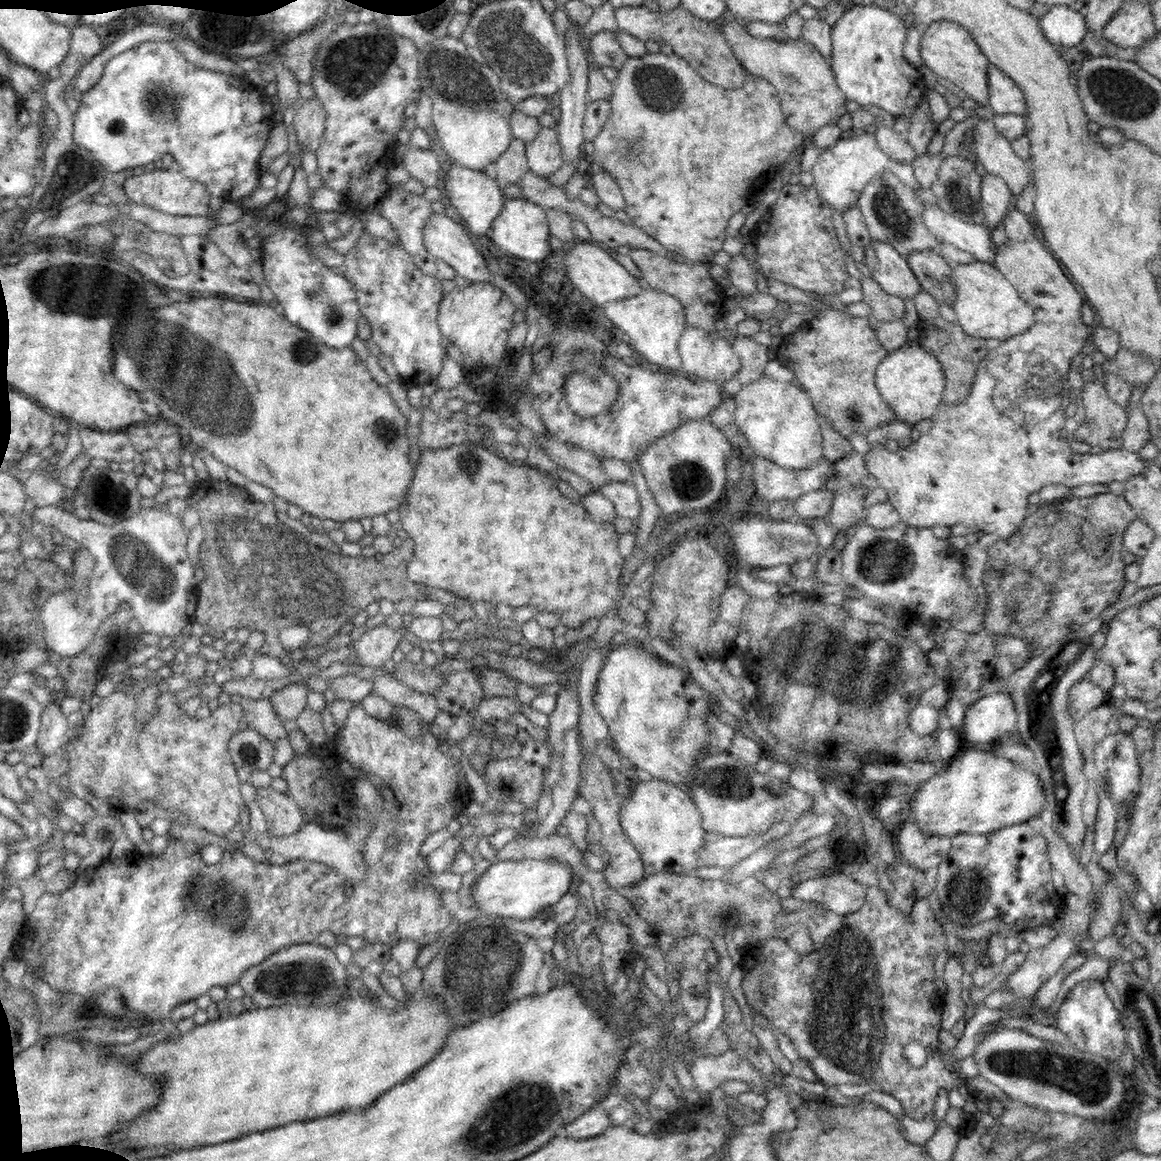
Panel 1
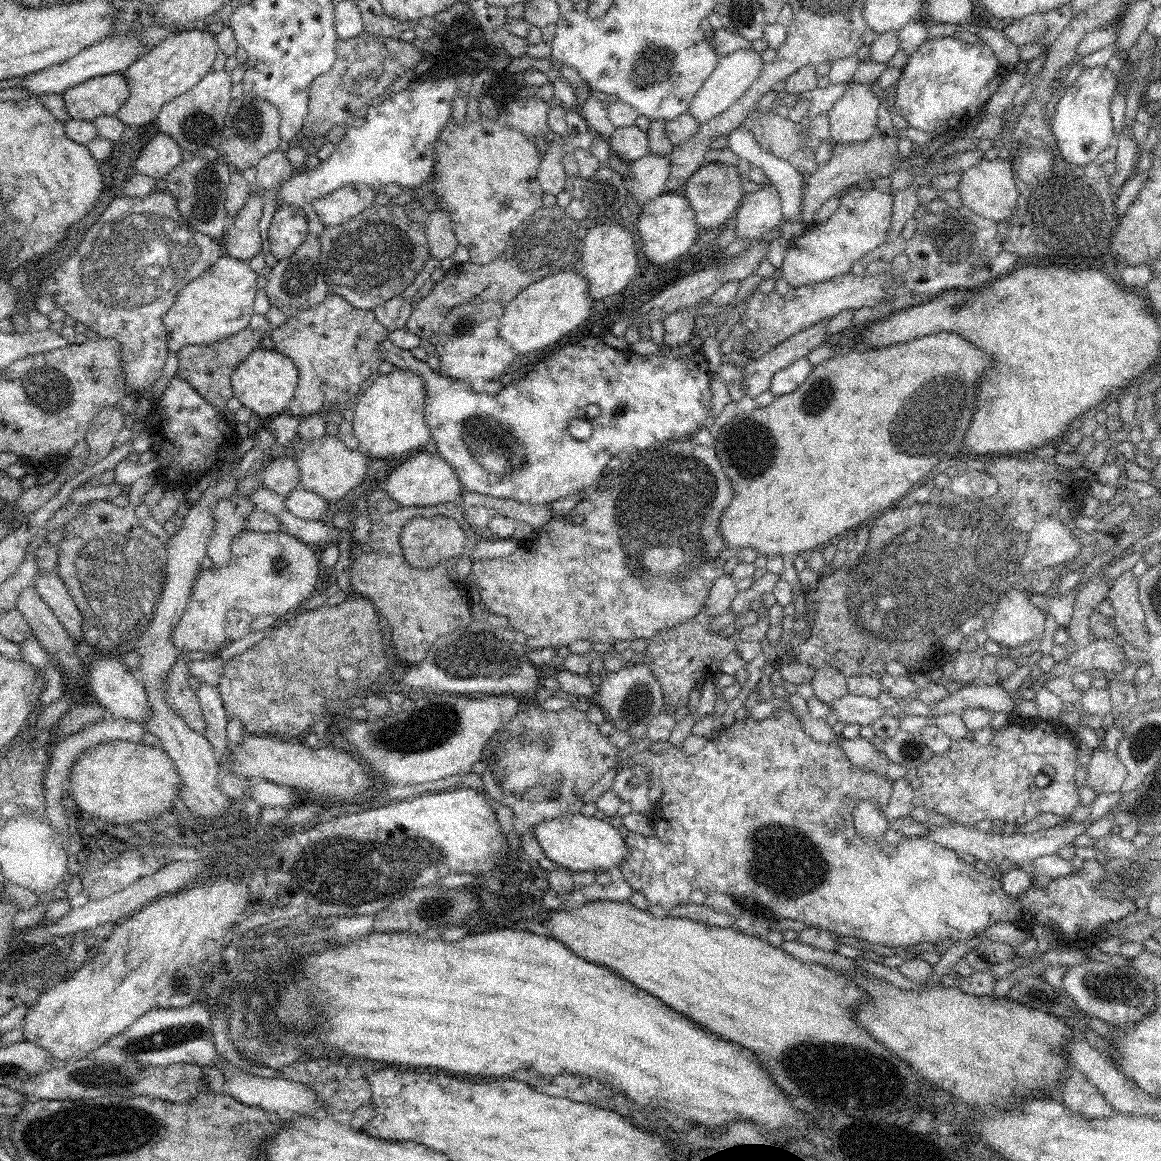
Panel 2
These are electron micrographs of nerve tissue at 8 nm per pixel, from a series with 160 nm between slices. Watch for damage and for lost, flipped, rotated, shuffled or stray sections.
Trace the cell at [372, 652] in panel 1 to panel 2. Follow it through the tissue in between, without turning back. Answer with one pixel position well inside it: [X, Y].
[828, 685]

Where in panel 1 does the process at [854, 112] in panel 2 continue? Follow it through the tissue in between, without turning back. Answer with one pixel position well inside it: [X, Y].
[308, 122]

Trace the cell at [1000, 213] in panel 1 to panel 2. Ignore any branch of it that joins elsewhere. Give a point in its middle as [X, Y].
[160, 158]

